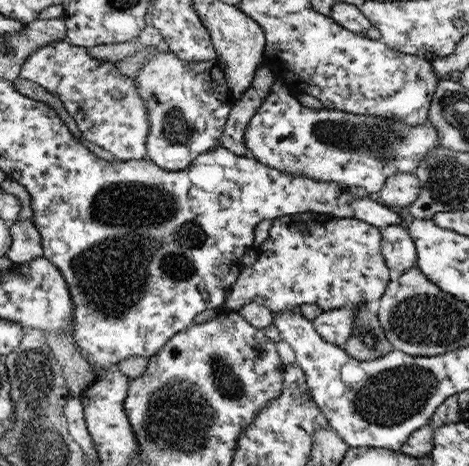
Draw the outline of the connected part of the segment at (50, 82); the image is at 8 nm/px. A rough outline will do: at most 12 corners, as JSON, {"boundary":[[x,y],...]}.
{"boundary":[[85,47],[33,51],[20,76],[62,101],[85,144],[147,158],[135,80]]}

